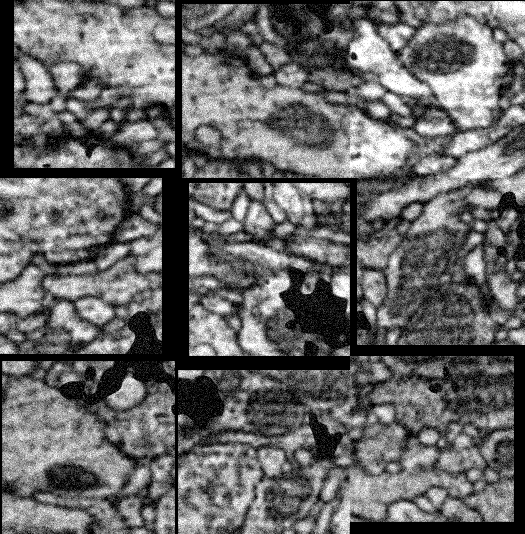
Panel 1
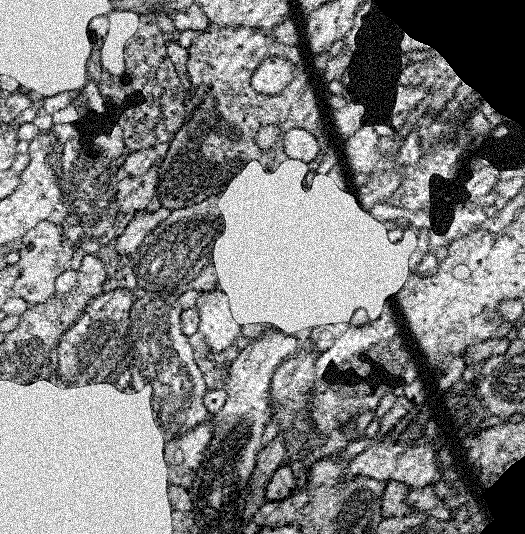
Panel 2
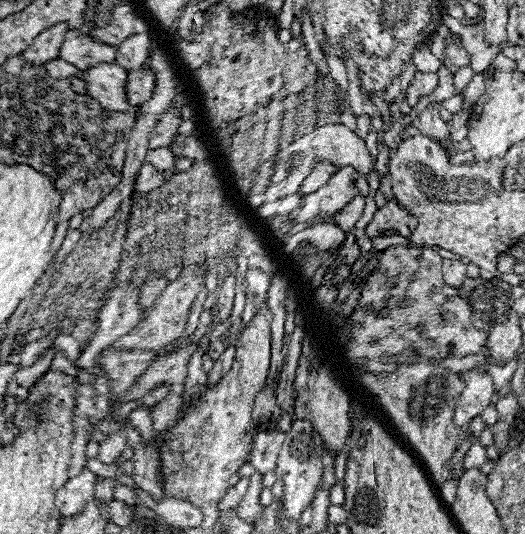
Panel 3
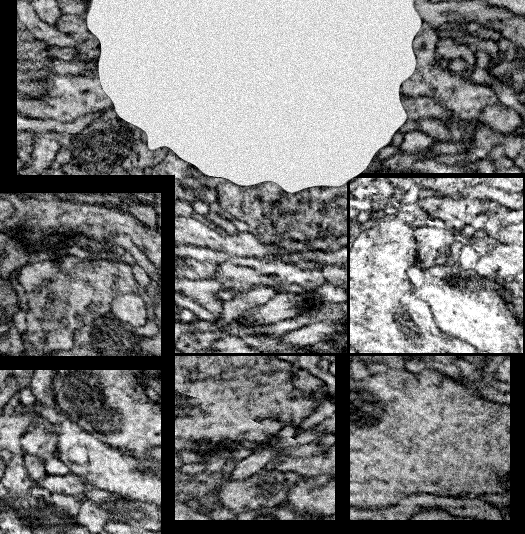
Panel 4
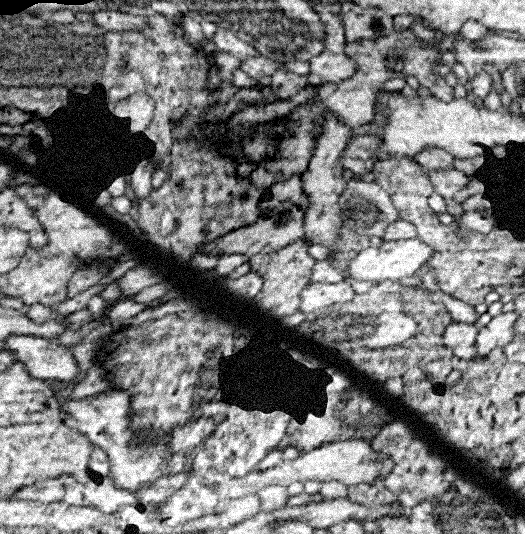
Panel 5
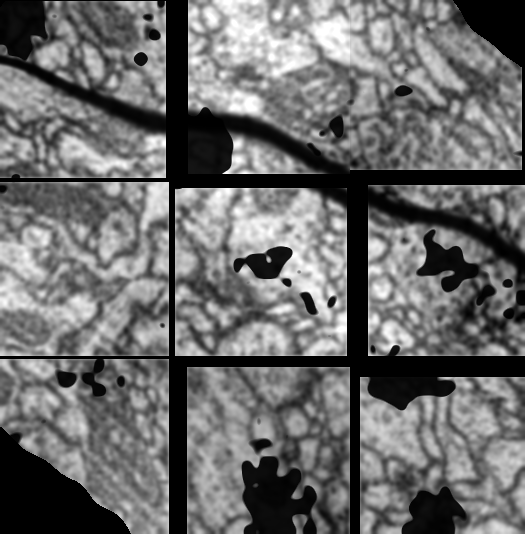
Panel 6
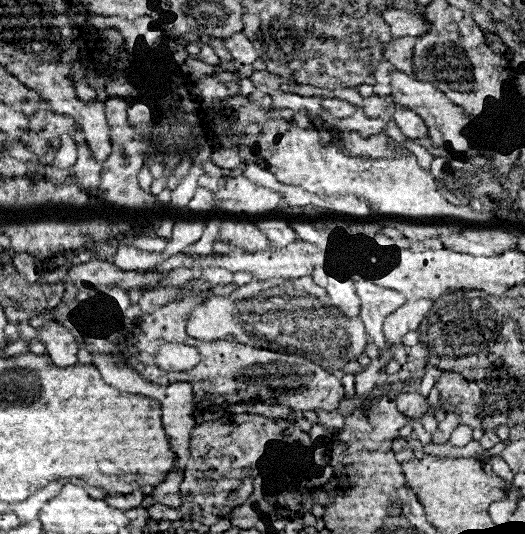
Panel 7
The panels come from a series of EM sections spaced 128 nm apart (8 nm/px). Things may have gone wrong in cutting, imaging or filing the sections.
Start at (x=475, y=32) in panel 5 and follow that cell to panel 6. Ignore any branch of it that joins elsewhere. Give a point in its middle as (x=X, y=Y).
(x=1, y=308)

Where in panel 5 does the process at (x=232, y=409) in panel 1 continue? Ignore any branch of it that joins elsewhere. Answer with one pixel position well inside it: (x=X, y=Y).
(x=186, y=359)

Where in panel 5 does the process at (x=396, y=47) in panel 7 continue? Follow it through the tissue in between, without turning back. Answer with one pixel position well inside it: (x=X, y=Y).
(x=357, y=23)

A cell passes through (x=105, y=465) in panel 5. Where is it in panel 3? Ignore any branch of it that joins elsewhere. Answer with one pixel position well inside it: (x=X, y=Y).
(x=476, y=456)

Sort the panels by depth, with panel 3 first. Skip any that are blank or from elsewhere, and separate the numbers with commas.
3, 4, 7, 1, 2, 6, 5

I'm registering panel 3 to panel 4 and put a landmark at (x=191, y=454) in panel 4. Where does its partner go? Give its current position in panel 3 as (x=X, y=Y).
(x=245, y=527)

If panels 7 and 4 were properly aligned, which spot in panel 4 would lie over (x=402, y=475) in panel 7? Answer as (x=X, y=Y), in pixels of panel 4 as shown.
(x=409, y=302)

